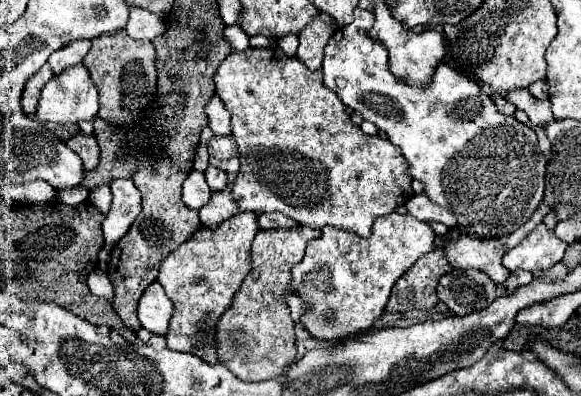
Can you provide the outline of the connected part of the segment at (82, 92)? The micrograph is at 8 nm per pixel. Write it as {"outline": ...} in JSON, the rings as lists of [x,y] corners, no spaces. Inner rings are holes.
{"outline":[[[82,63],[64,69],[62,73],[54,75],[42,89],[42,97],[36,111],[36,121],[54,121],[54,123],[80,123],[92,121],[98,115],[98,91],[90,79],[90,73],[84,69]]]}

